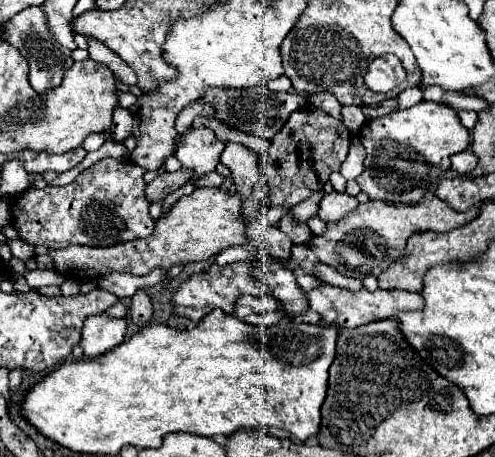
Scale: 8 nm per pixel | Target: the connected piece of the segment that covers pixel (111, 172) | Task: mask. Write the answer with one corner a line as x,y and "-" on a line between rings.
100,159
92,167
84,169
70,185
64,187
30,187
20,195
10,197
12,207
12,225
20,237
30,245
46,245
50,249
62,249
68,245
90,245
90,247
110,247
118,243
128,243
134,239
146,239
154,233
154,219
148,213
142,179
144,169
128,163
118,163
118,159

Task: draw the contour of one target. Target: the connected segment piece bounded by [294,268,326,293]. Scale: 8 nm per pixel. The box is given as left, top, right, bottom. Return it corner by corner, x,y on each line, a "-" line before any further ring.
300,268
294,269
297,277
298,283
300,283
300,289
304,291
304,293
308,293
308,291
312,291
314,287
320,287
320,285
326,285
324,281
320,281
316,275
306,275
303,270

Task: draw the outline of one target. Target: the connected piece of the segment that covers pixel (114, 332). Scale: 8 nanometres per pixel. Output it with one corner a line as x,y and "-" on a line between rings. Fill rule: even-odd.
104,313
86,317
84,327
82,327
82,339
80,339
84,357
96,359
104,355
106,351
118,347
124,341
124,333
126,333
124,319
112,319

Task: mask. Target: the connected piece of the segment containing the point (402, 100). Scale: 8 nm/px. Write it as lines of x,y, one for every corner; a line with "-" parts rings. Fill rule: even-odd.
414,87
414,89
406,89
406,91
400,91
398,97
394,97
394,101
398,103
400,109
408,109
408,107
412,107
412,105
416,105
416,103
422,101
422,91
420,91
418,87

